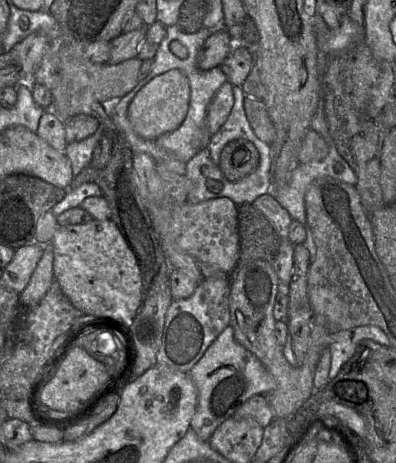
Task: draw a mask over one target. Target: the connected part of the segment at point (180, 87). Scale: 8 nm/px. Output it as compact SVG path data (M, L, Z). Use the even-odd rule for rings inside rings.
M178 69L155 76L133 98L128 108L132 129L141 138L156 140L176 130L184 121L189 104L189 83L187 76Z

